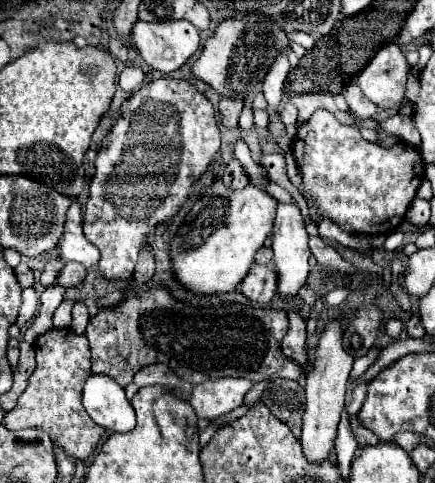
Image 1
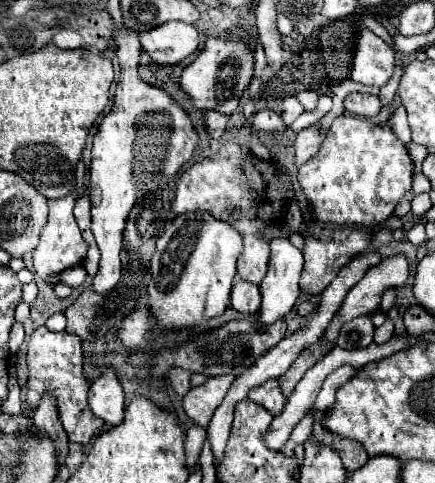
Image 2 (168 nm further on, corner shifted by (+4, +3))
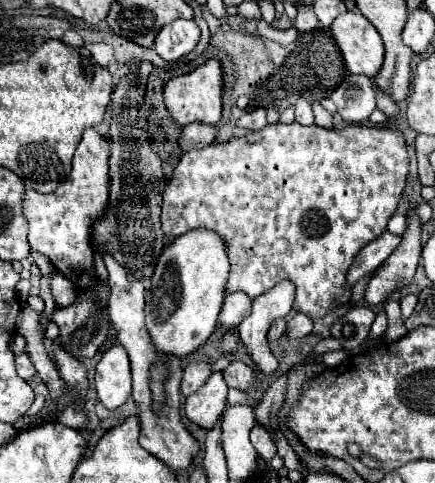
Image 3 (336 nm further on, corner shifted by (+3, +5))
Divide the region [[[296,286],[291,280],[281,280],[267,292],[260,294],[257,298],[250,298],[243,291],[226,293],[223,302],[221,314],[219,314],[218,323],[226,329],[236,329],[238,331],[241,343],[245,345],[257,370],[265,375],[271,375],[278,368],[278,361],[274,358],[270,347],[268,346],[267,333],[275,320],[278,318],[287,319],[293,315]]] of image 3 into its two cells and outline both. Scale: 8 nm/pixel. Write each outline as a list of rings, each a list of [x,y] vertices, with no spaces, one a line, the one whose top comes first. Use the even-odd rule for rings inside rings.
[[[289,279],[281,280],[281,282],[275,284],[275,286],[267,290],[267,292],[253,299],[251,314],[249,314],[247,318],[244,318],[241,324],[239,324],[239,327],[236,328],[241,343],[245,345],[257,370],[265,375],[271,375],[278,369],[278,361],[273,357],[274,355],[270,352],[270,347],[268,346],[268,330],[270,330],[270,326],[272,326],[273,322],[278,320],[278,318],[287,319],[289,316],[293,315],[295,294],[296,286],[293,285],[293,282]]]
[[[243,291],[226,293],[218,323],[226,329],[236,329],[252,312],[253,299]]]

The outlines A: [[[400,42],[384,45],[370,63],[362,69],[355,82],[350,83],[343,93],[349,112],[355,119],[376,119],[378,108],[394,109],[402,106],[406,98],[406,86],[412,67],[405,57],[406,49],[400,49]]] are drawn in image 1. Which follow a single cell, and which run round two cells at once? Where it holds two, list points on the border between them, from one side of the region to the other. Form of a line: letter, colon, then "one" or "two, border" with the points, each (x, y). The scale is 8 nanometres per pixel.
A: two, border (356, 81), (359, 89), (378, 107)

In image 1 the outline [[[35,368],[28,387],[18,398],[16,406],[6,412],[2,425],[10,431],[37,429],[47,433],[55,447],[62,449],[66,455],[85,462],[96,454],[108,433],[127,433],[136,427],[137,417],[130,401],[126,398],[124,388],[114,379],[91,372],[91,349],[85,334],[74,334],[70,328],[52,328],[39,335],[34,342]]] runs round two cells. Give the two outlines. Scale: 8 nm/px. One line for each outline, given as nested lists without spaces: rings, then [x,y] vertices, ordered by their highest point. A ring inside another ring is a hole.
[[[52,328],[39,335],[33,347],[35,347],[35,368],[28,387],[18,398],[16,406],[13,406],[10,412],[6,412],[1,424],[10,431],[23,429],[43,431],[48,434],[55,447],[62,449],[69,457],[85,462],[88,457],[97,453],[108,435],[106,429],[90,419],[82,402],[83,386],[91,373],[91,349],[88,339],[85,334],[74,334],[70,328]]]
[[[88,375],[82,402],[90,419],[108,433],[127,433],[136,427],[137,417],[124,388],[106,375]]]

